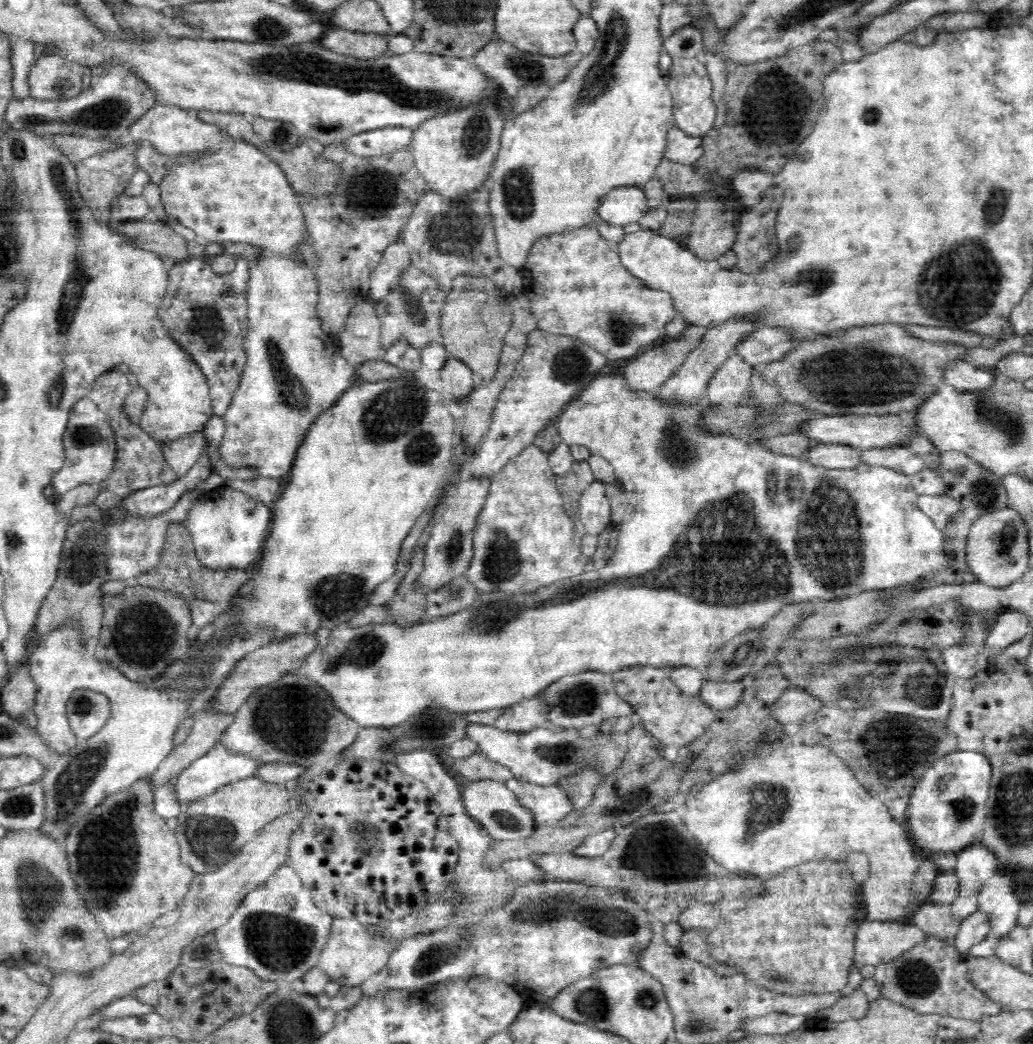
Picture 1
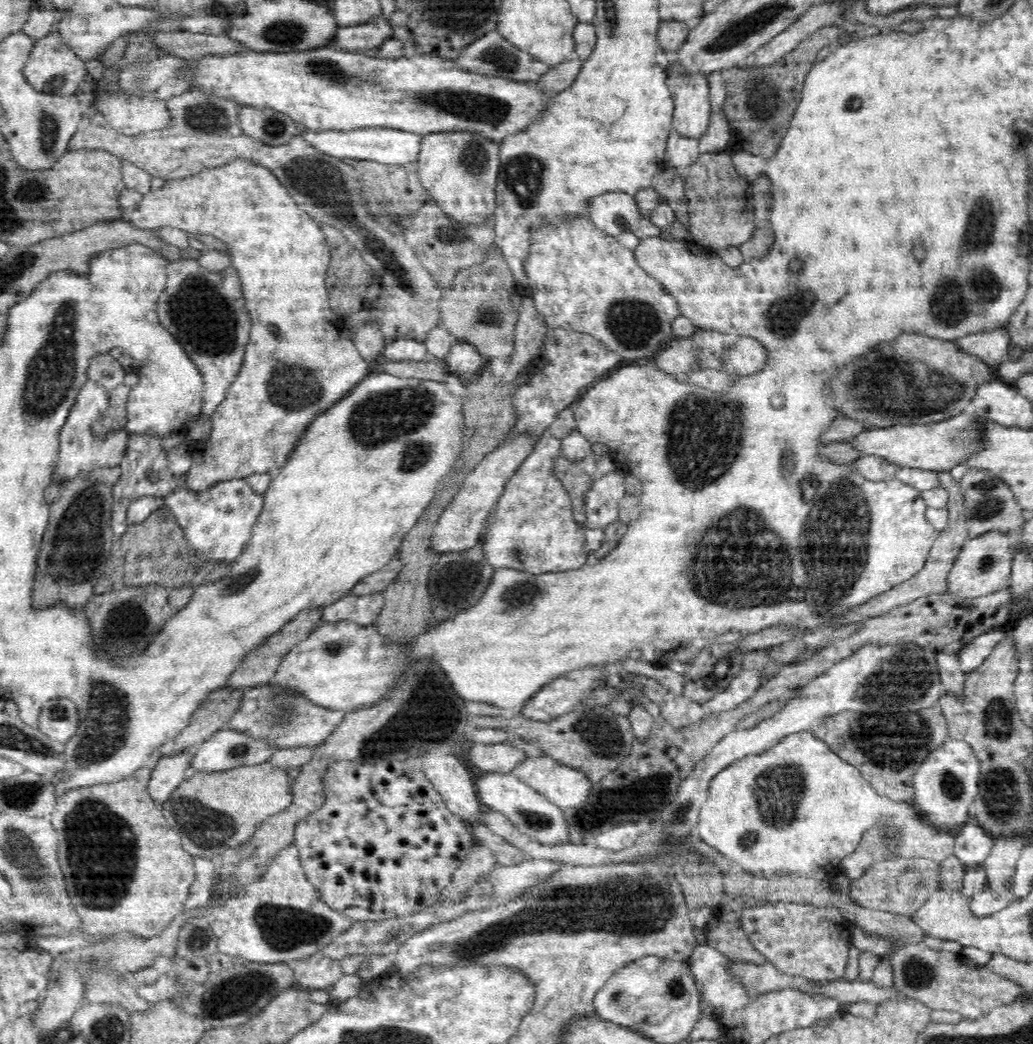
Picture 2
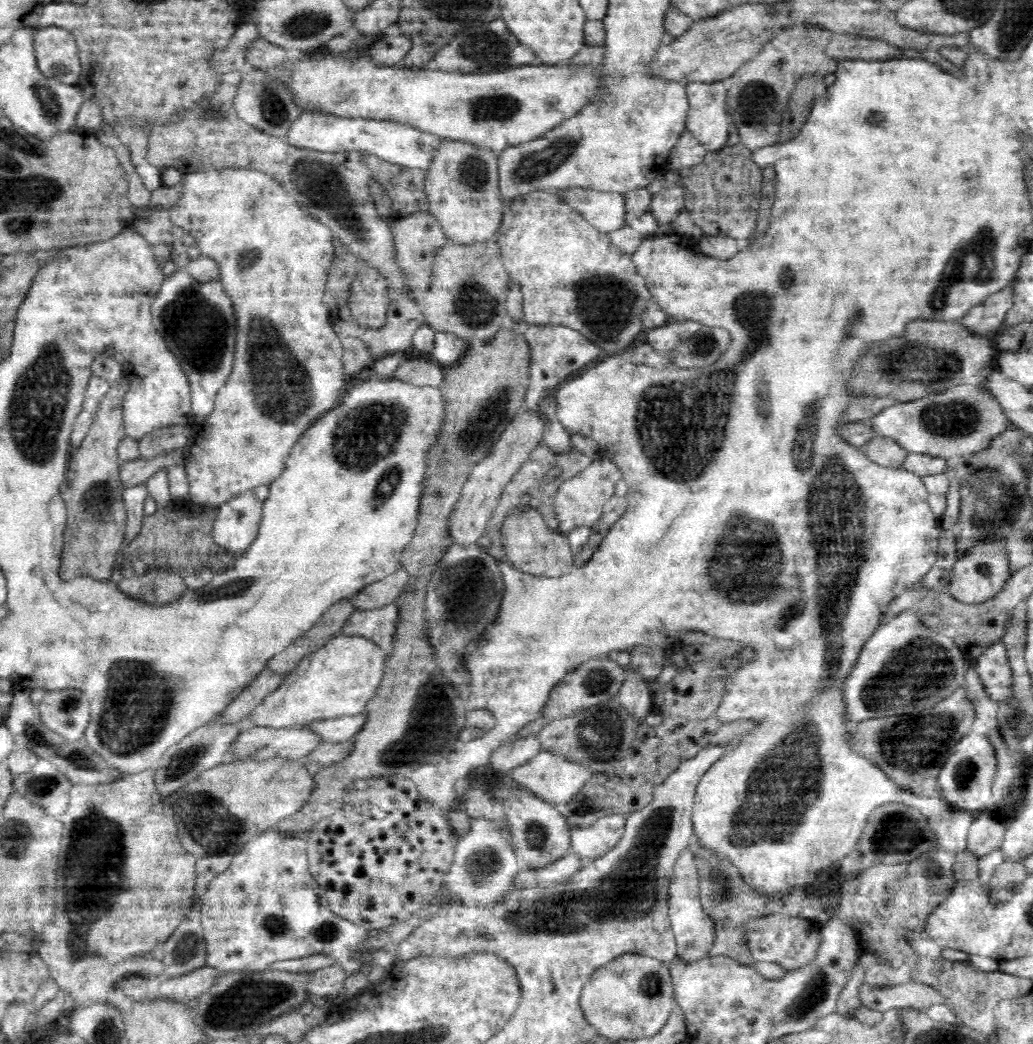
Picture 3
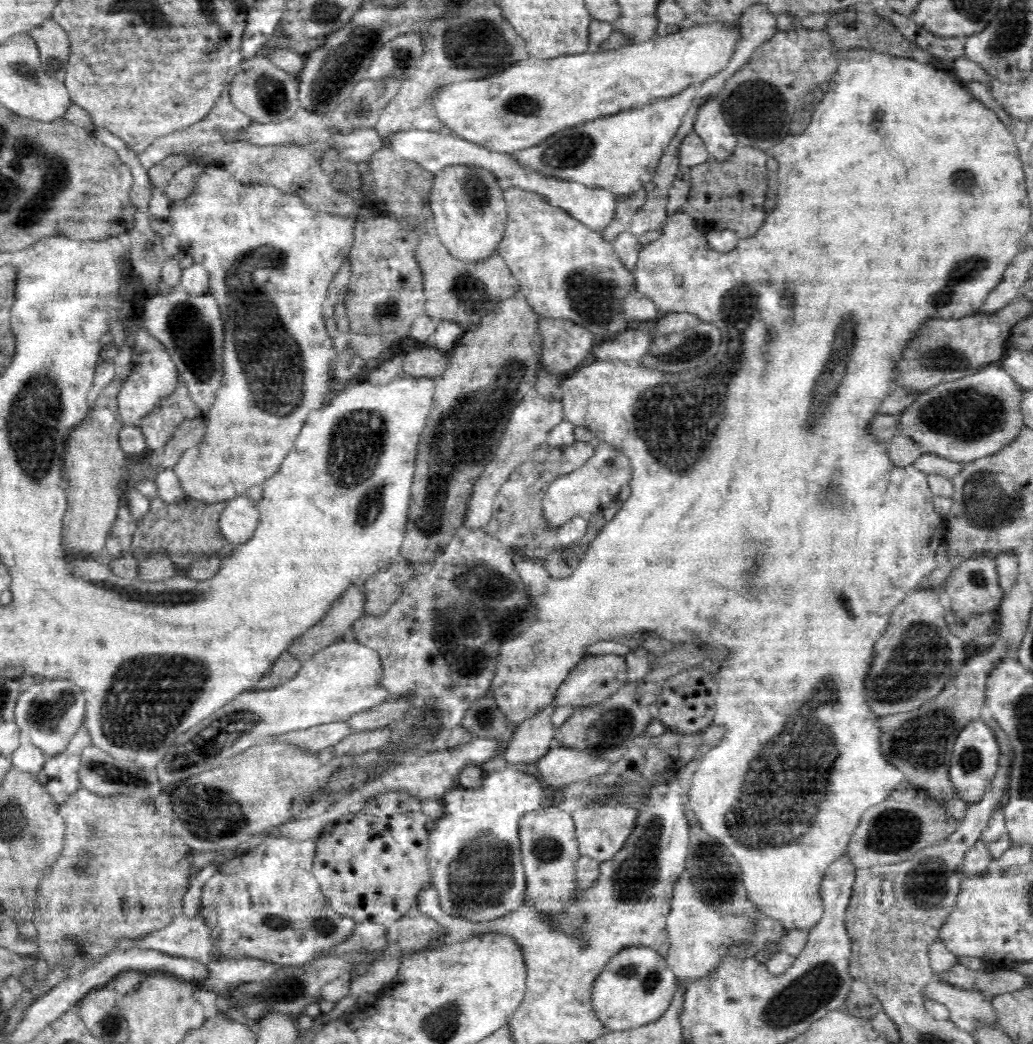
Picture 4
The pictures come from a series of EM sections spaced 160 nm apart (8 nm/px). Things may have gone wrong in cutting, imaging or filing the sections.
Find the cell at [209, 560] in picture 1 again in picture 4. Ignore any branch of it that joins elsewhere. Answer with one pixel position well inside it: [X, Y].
[238, 523]

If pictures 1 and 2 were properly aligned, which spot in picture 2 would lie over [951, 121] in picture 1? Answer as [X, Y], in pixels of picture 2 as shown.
[928, 103]

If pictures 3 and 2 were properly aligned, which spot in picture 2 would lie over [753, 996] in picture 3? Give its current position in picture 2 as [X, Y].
[770, 993]

